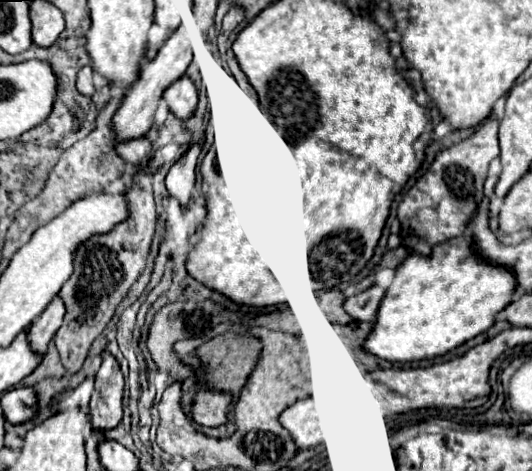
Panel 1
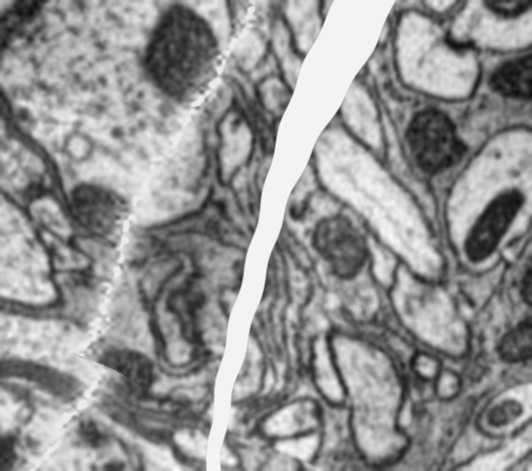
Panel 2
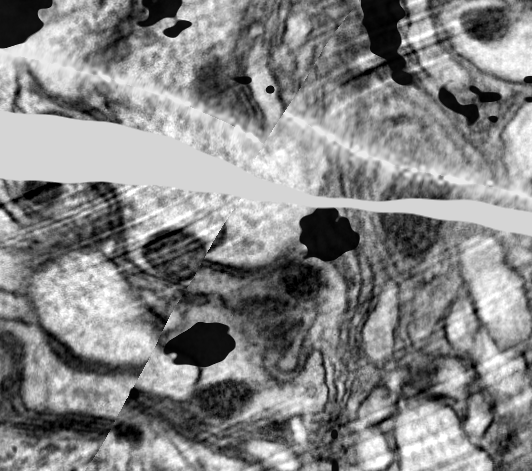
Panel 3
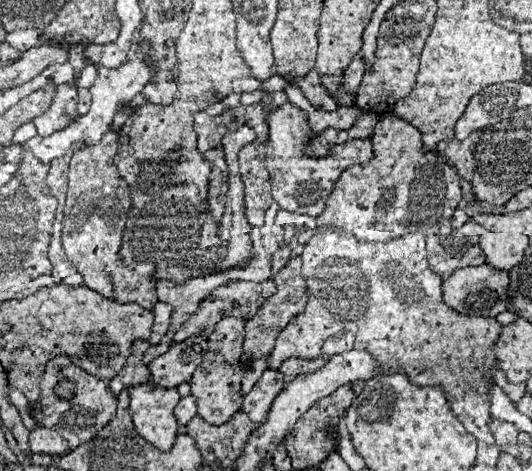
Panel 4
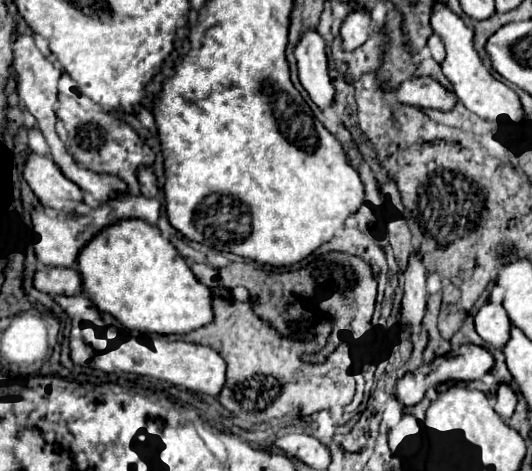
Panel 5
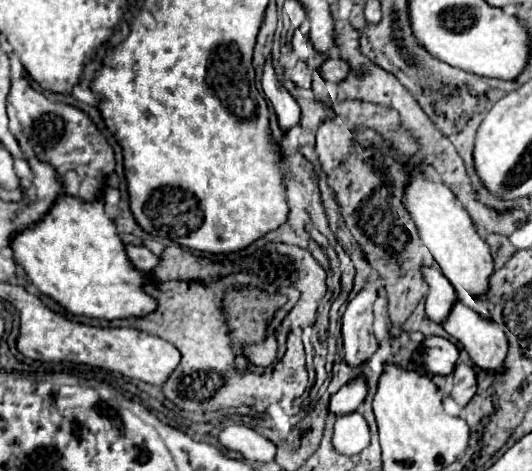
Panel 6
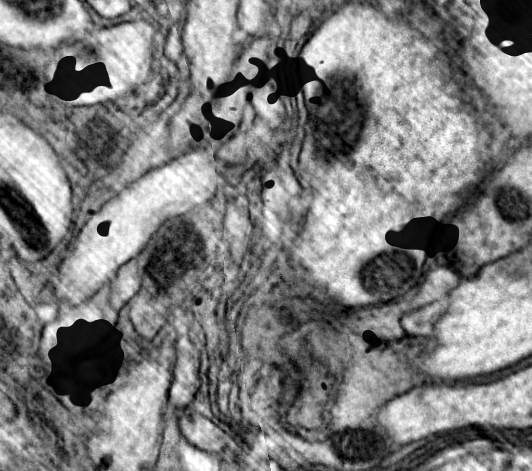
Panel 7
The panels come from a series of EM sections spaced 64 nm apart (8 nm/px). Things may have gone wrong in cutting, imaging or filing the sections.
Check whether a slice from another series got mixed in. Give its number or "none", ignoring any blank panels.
4

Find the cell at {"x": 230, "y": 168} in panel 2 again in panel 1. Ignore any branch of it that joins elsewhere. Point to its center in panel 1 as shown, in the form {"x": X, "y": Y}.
{"x": 180, "y": 181}

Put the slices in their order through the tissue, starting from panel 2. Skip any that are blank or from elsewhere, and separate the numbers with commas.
2, 7, 1, 6, 3, 5

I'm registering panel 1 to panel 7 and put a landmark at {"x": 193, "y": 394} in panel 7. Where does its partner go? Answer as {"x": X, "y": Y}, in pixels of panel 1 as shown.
{"x": 114, "y": 426}

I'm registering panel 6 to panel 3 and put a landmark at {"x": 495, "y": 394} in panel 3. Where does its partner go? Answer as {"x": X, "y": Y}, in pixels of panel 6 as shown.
{"x": 478, "y": 369}

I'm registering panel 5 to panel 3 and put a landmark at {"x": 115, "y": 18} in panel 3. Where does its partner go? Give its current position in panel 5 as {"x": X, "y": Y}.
{"x": 171, "y": 18}

